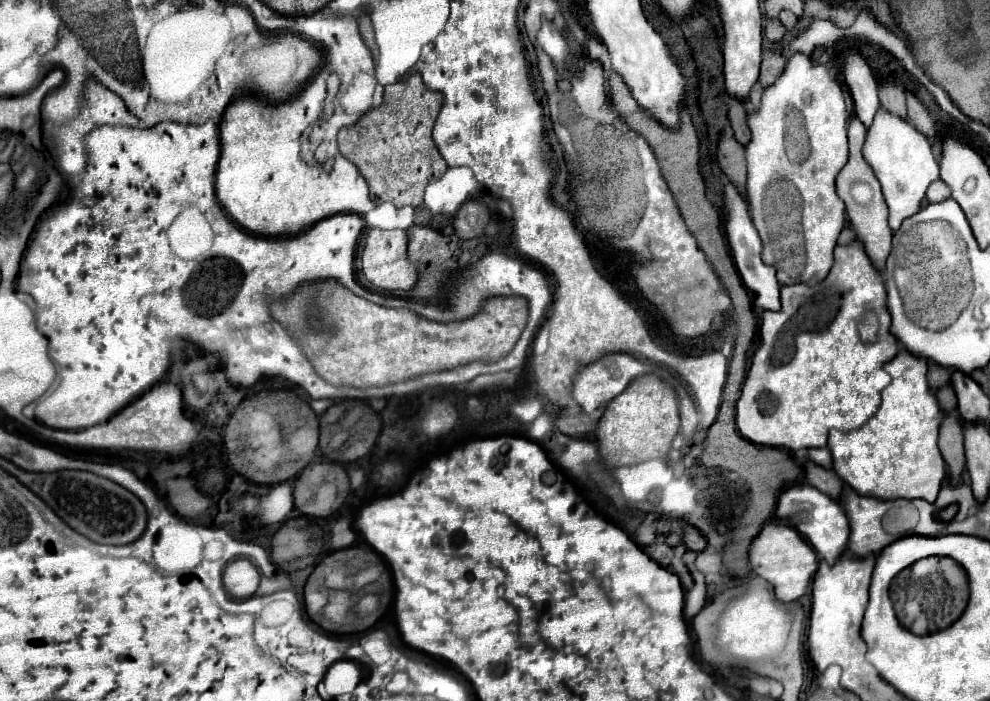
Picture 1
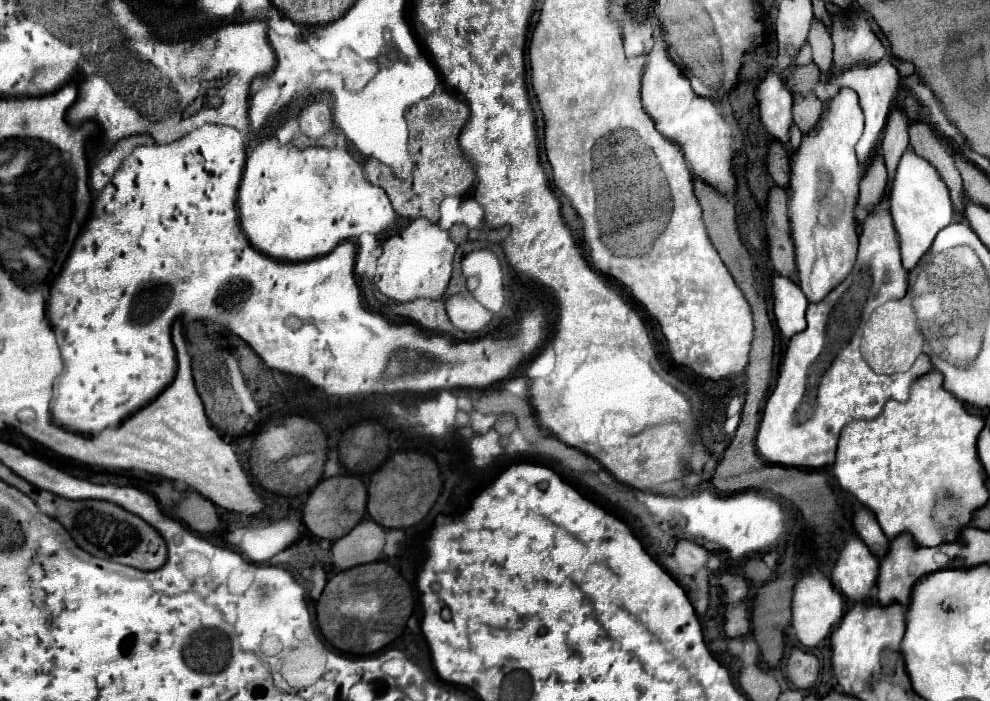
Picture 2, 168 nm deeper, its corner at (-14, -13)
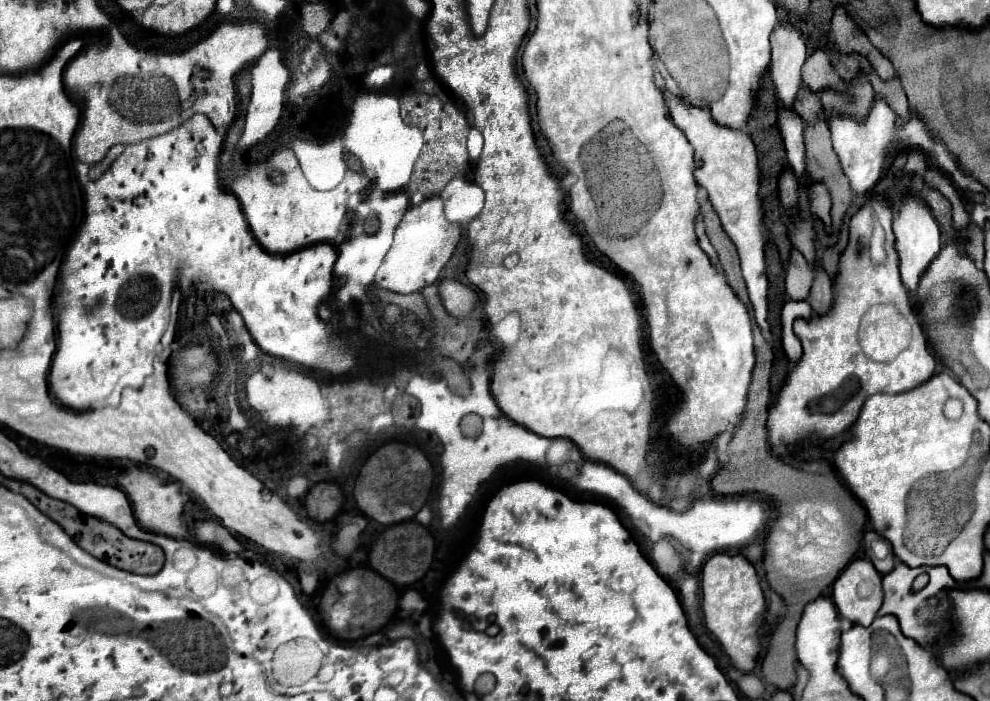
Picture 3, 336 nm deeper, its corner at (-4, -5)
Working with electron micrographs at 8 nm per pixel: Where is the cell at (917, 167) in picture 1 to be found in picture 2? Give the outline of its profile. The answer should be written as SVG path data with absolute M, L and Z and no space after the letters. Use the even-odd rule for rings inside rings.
M906 149L896 167L896 175L892 179L890 189L890 215L894 219L894 227L900 239L900 255L902 265L910 271L918 259L928 251L934 237L940 229L944 229L954 215L954 207L950 201L950 189L936 171L936 167L924 157L916 155L912 149Z

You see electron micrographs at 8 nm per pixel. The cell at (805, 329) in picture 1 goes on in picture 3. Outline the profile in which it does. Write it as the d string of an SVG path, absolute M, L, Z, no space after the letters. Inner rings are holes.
M876 197L872 201L868 201L850 221L850 241L848 241L848 247L840 259L840 275L838 275L838 281L836 281L836 293L834 293L834 307L830 311L830 315L824 315L824 317L812 317L812 321L804 321L804 319L798 319L794 323L794 329L796 329L796 335L800 337L802 341L802 349L804 349L804 355L800 359L798 365L790 367L790 373L788 373L788 379L778 395L778 401L774 407L770 407L768 411L768 431L770 431L770 445L774 449L778 447L788 447L788 445L794 445L798 441L804 441L804 439L830 439L830 437L836 437L840 433L844 433L860 415L860 409L866 401L866 397L874 395L874 393L904 393L904 391L910 391L922 383L926 383L926 379L930 379L934 373L936 373L936 357L928 351L928 345L926 345L926 335L922 331L922 325L912 309L912 303L908 299L908 289L904 287L904 283L900 281L900 271L898 271L898 257L896 257L896 251L894 251L894 233L892 233L892 211L888 207L888 203L884 201L884 197ZM874 223L880 223L882 229L886 231L886 237L890 237L890 259L886 259L886 265L874 265L872 259L870 259L870 253L868 253L868 243L870 243L870 237L872 237L872 227ZM878 303L890 303L890 305L896 305L898 307L898 313L900 315L906 315L906 319L910 319L910 327L912 327L912 339L910 339L910 345L896 357L892 359L890 363L874 363L870 361L860 343L858 343L858 327L860 327L860 321L862 321L862 315L878 305Z

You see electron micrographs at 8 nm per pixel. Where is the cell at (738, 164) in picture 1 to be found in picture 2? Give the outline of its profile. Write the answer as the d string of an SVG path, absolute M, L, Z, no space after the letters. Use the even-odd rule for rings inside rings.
M770 185L768 203L766 203L766 239L772 267L782 275L792 277L796 271L794 265L794 249L788 233L788 217L786 217L786 191Z

